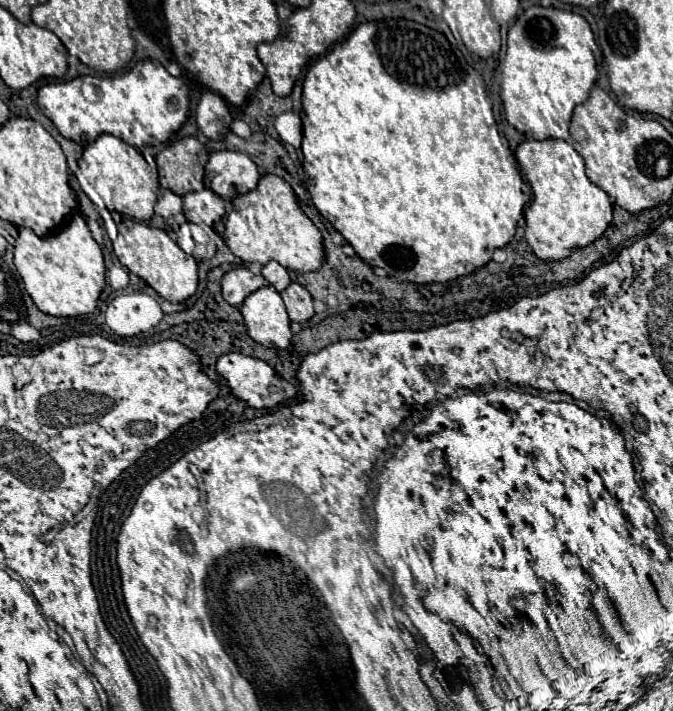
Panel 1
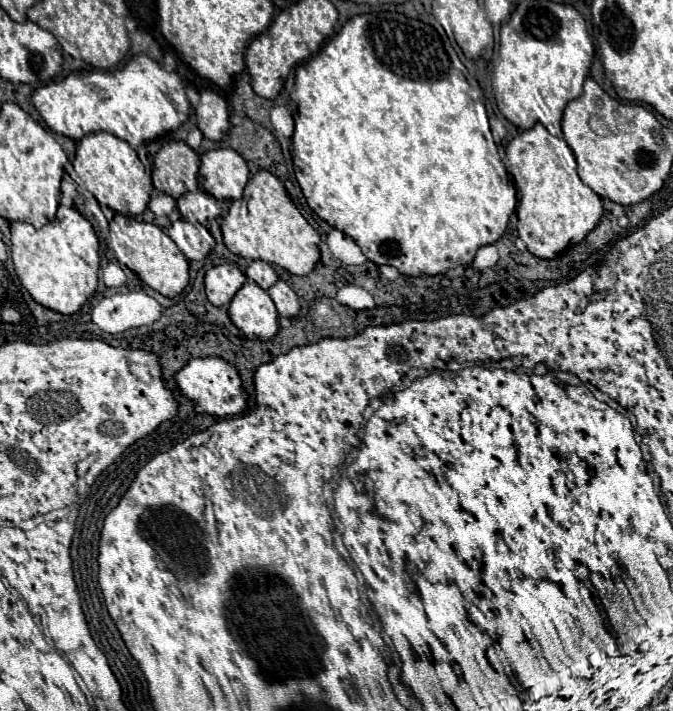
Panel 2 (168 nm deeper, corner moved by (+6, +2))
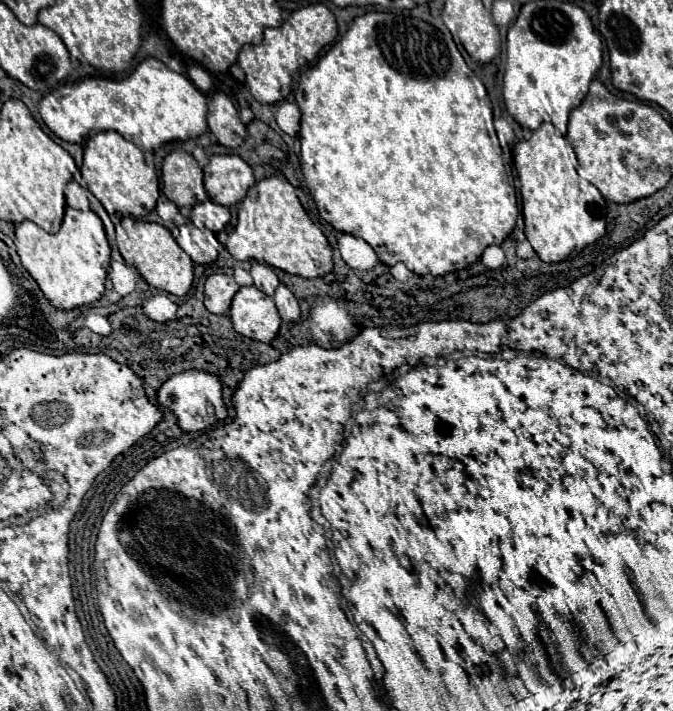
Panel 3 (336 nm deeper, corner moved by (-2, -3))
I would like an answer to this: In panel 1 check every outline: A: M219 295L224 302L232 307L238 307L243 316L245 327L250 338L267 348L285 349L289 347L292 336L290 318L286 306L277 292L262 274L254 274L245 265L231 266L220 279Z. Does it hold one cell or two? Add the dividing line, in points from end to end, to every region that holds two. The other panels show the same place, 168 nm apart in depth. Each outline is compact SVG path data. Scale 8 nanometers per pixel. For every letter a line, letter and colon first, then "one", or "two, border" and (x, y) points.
A: two, border (269, 285), (255, 289), (239, 307)

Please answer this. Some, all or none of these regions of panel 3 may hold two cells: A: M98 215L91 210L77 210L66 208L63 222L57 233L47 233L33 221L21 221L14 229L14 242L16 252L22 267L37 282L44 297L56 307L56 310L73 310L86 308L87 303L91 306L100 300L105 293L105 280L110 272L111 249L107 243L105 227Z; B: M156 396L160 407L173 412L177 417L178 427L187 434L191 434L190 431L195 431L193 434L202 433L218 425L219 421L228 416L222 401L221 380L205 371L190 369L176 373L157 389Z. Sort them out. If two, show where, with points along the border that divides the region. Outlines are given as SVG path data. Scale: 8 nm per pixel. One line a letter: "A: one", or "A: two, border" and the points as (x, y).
A: one
B: one

